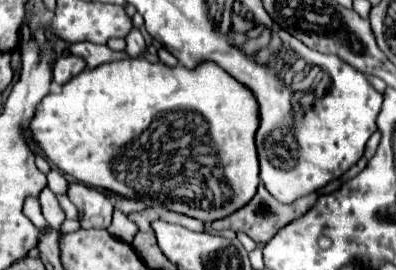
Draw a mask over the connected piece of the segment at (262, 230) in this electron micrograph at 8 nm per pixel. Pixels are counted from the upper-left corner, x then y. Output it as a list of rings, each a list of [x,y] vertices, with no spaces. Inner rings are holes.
[[[259,184],[257,194],[253,196],[253,200],[249,200],[249,204],[245,204],[243,208],[239,208],[237,212],[233,212],[233,214],[227,216],[227,218],[215,220],[211,226],[213,226],[213,230],[231,228],[231,230],[235,230],[235,232],[245,232],[249,238],[255,240],[255,244],[265,244],[265,242],[271,240],[271,236],[275,236],[275,232],[279,232],[279,228],[287,226],[291,220],[295,220],[295,218],[303,216],[305,212],[309,212],[311,206],[315,206],[317,198],[319,198],[319,194],[309,194],[309,196],[305,196],[305,198],[297,200],[295,204],[281,204],[279,200],[275,200],[275,198],[265,190],[263,184]]]

